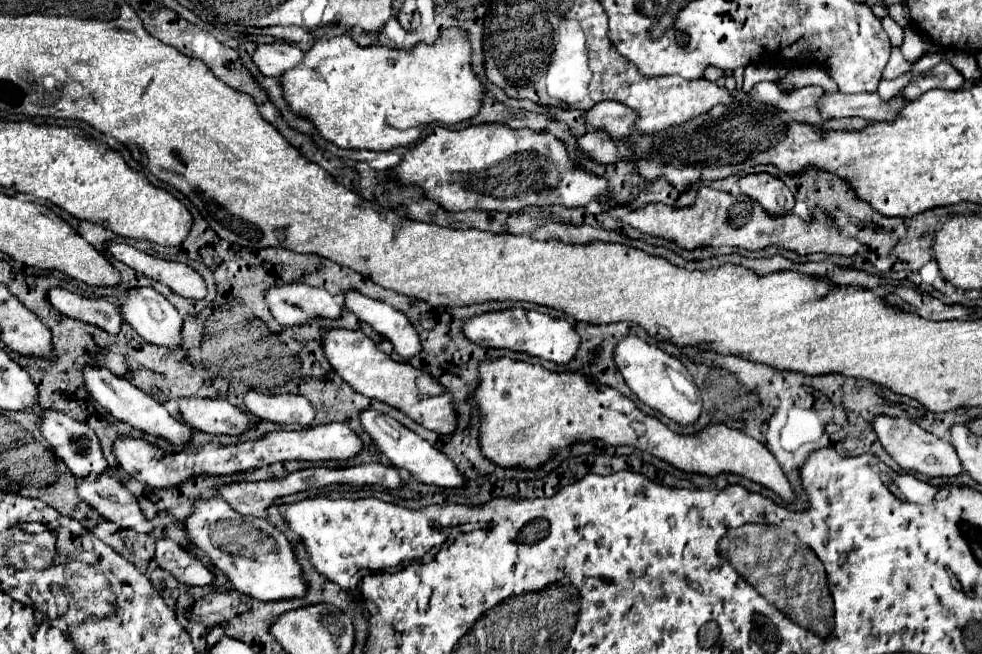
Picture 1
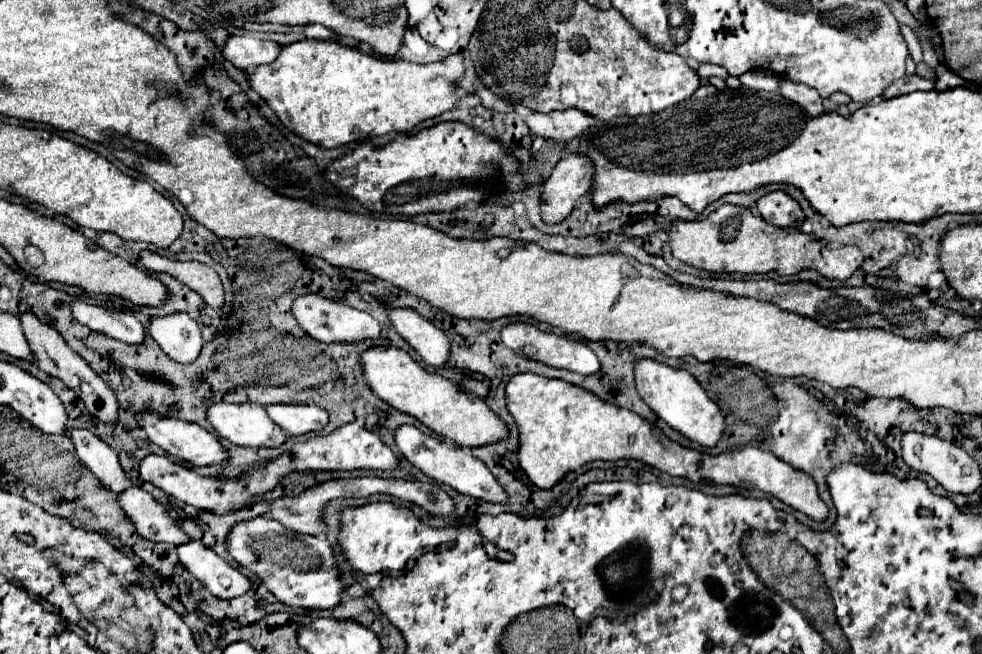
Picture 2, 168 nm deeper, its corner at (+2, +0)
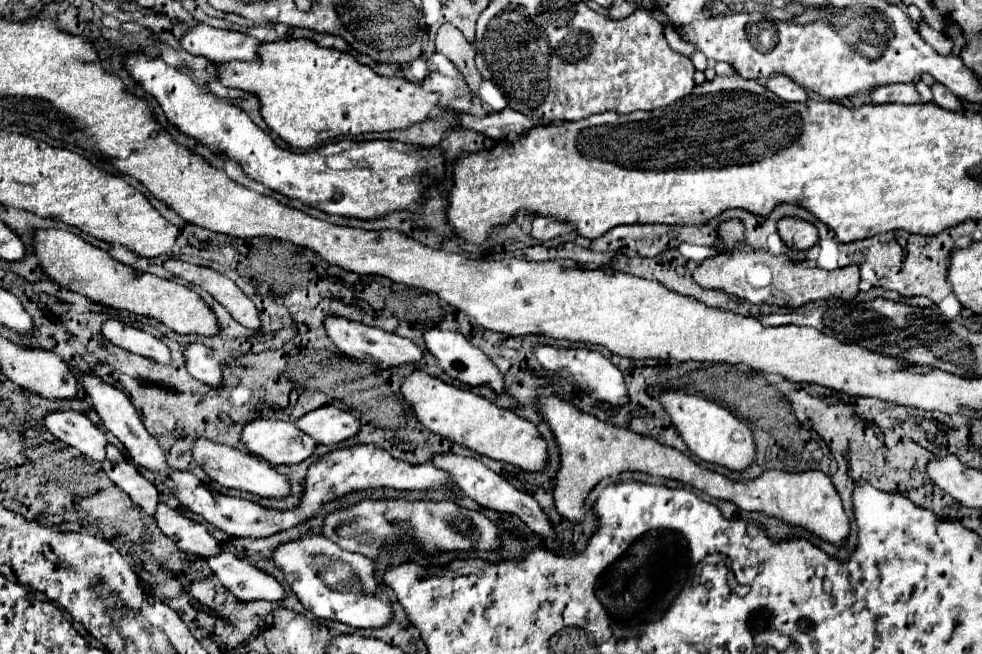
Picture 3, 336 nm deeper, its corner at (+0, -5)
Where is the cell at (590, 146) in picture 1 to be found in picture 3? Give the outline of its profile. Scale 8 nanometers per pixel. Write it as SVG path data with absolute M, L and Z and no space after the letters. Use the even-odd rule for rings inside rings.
M536 217L532 221L532 233L530 235L536 241L550 241L554 237L560 237L566 229L570 229L568 223L558 223L558 221L550 219L550 217Z

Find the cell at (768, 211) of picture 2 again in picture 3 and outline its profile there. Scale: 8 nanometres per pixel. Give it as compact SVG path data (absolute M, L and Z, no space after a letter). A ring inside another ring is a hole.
M786 217L786 219L778 221L778 233L780 233L782 241L790 249L796 249L796 251L808 251L810 247L814 247L818 243L816 227L802 219Z

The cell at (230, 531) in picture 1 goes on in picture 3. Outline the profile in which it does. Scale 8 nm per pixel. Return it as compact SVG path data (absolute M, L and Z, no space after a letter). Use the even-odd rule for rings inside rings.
M304 537L280 545L274 563L284 573L302 605L316 617L346 623L356 629L380 629L392 623L392 601L384 595L382 583L374 577L374 561L336 547L328 537Z

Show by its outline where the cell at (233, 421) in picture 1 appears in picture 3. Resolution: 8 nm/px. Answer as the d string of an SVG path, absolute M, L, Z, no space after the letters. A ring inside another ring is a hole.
M256 419L248 423L242 429L242 439L252 455L262 457L264 461L270 461L270 465L274 467L276 465L298 465L304 459L312 457L314 449L318 447L318 443L312 437L308 437L304 431L300 431L294 423L276 421L276 419Z

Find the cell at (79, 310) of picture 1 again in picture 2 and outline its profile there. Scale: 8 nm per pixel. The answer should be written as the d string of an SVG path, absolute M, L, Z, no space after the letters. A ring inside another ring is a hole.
M80 300L72 302L70 310L80 324L88 326L94 332L106 334L126 344L138 344L144 340L144 334L146 334L144 326L130 312L122 312L122 310L116 312L102 306L90 306Z

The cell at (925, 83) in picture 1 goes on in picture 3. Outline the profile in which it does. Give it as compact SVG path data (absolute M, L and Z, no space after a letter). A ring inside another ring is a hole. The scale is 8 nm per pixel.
M912 83L880 85L872 91L872 103L920 103L920 95Z

